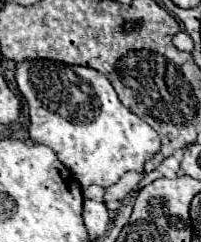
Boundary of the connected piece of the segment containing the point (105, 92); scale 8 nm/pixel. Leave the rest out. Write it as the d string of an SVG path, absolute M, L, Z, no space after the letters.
M34 59L16 65L16 83L24 93L30 109L30 139L34 143L48 145L56 151L58 159L76 175L82 187L92 183L100 187L114 185L128 171L144 171L144 163L152 159L160 149L160 139L156 131L124 107L112 87L112 83L96 69L82 65L66 65L60 61Z

